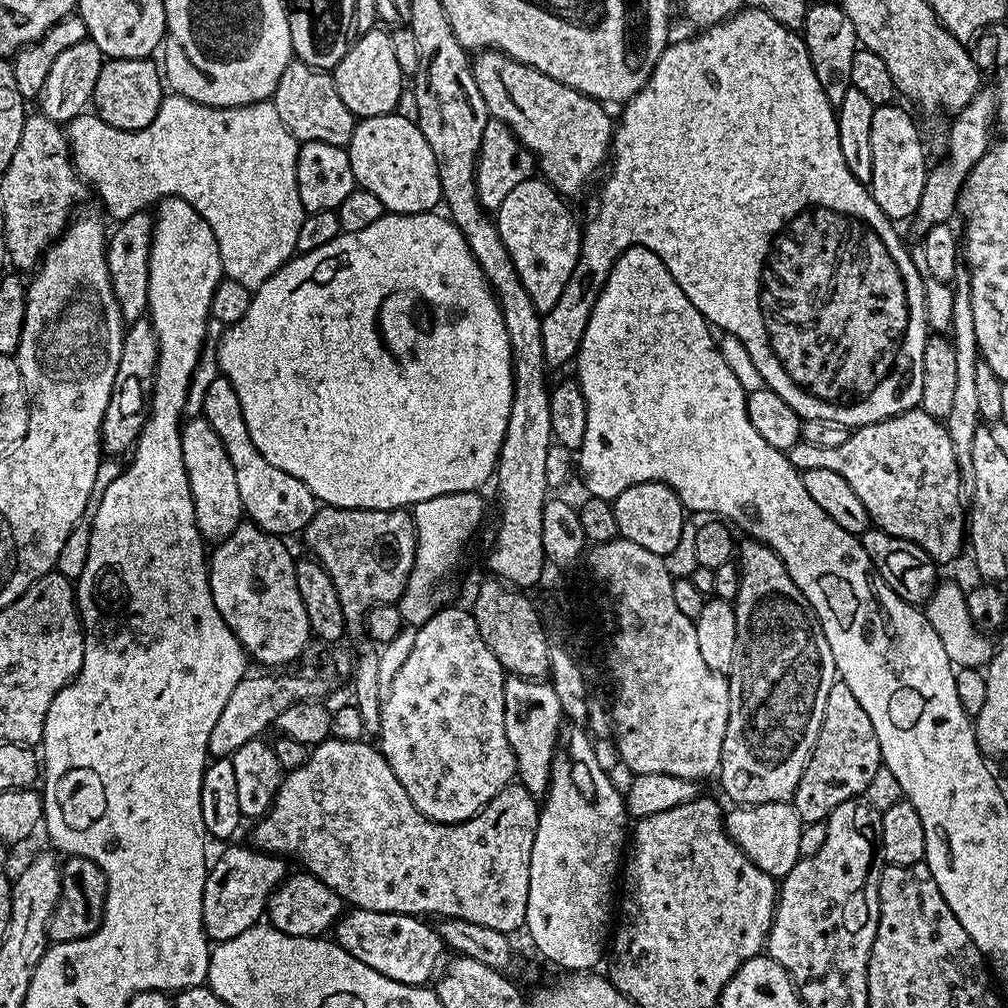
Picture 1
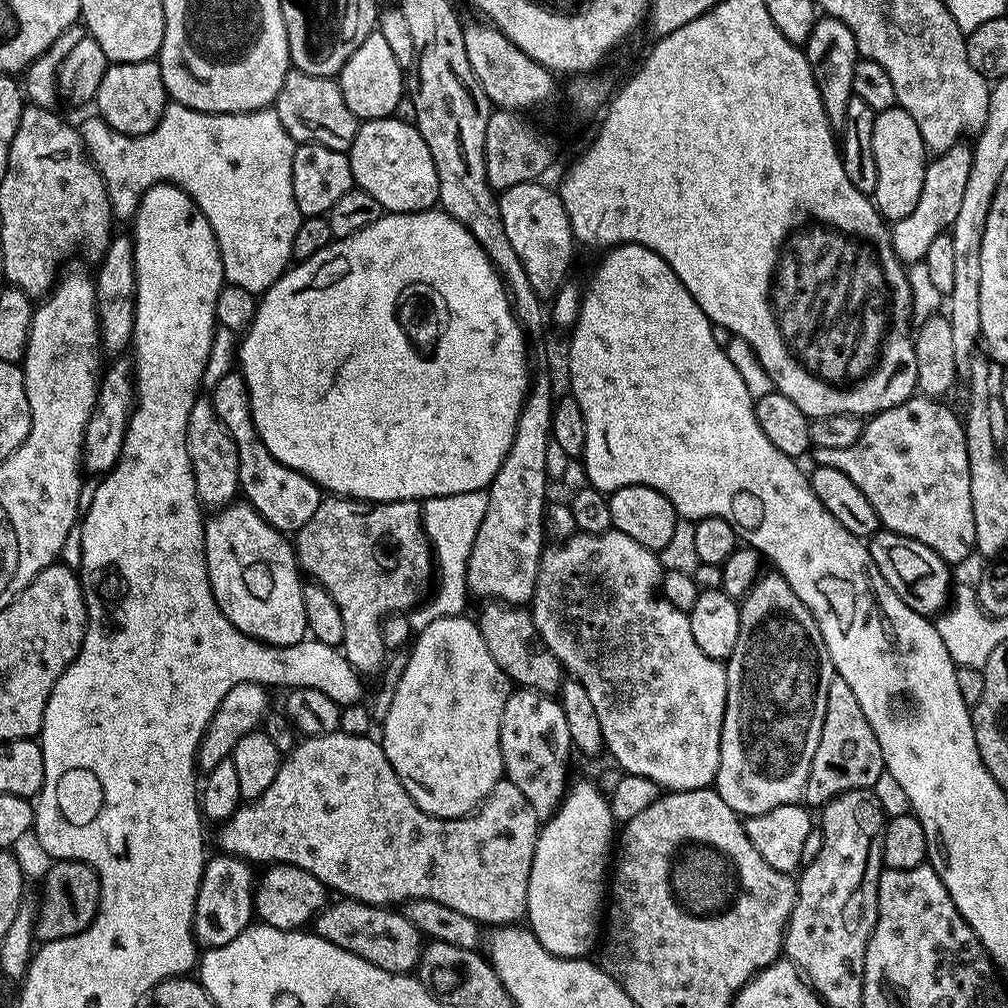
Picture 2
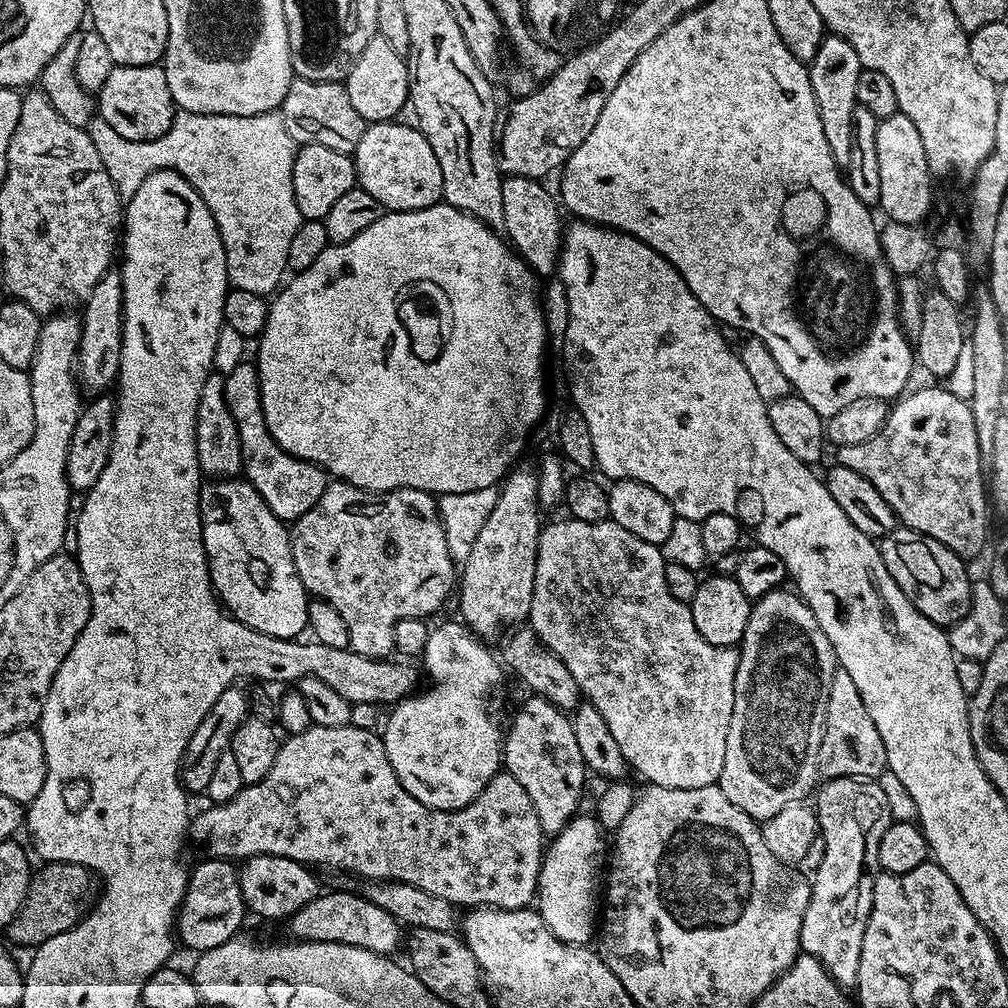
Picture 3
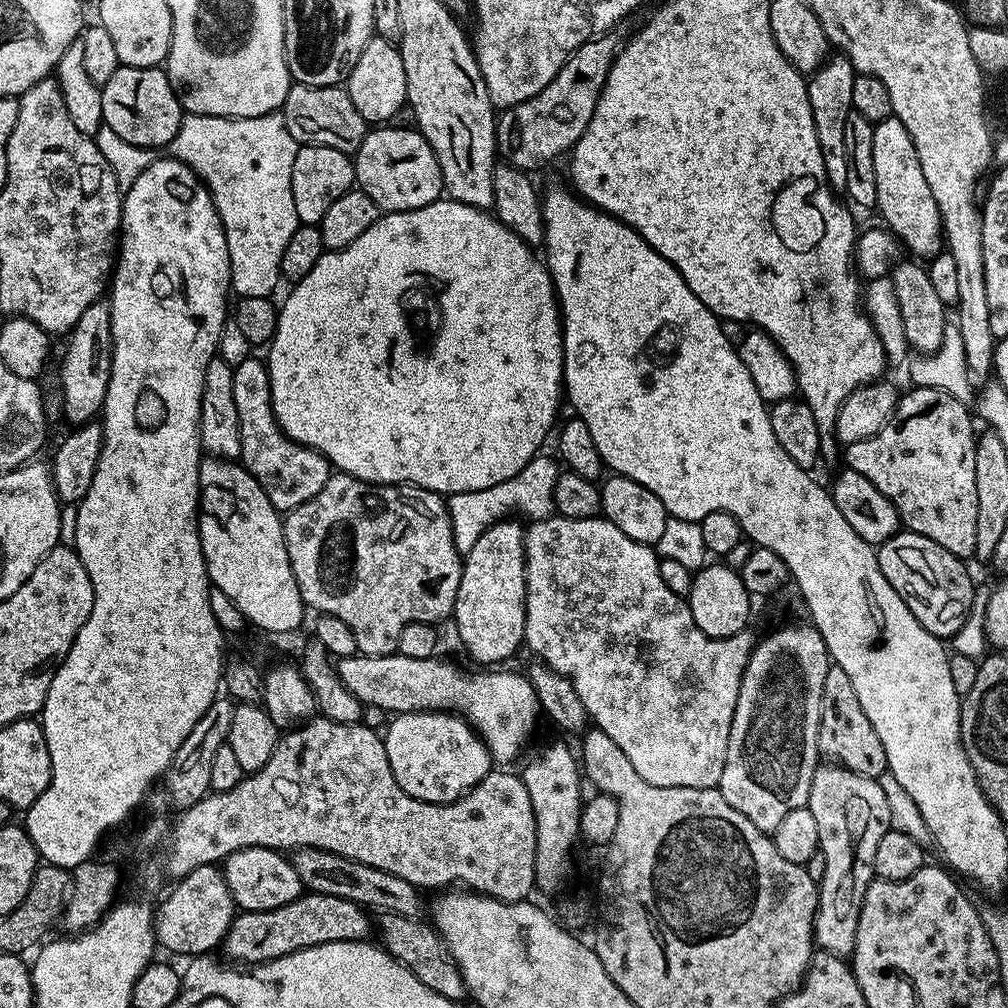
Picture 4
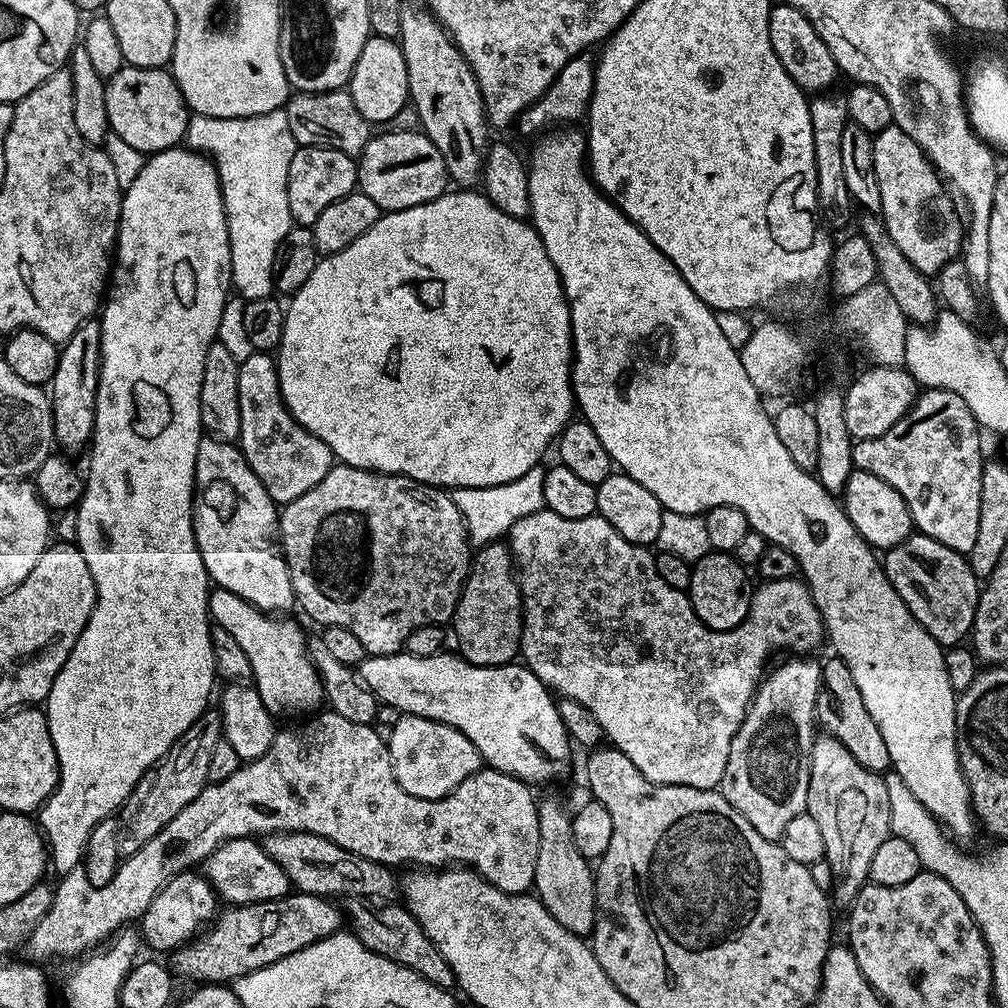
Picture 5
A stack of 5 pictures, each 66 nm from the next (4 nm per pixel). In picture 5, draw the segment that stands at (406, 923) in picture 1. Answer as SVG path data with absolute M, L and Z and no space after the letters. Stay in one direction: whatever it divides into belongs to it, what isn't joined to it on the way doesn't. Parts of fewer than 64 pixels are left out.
M293 891L277 900L267 900L257 904L237 904L228 906L216 919L203 929L191 942L180 945L170 956L170 968L177 977L189 976L196 982L234 982L240 976L250 974L259 968L270 966L322 938L341 931L342 912L335 908L331 899L315 896L309 892Z

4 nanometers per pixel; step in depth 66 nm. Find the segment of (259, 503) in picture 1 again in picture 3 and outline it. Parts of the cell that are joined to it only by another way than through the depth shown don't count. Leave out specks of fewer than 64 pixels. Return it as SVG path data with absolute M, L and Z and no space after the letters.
M245 362L234 366L224 376L224 393L226 406L230 406L230 414L234 414L234 422L238 426L238 438L242 446L242 472L249 484L262 494L262 502L274 510L278 519L294 522L306 514L322 498L330 477L319 464L312 464L297 456L292 456L270 434L262 414L260 401L260 380L256 377L255 363Z

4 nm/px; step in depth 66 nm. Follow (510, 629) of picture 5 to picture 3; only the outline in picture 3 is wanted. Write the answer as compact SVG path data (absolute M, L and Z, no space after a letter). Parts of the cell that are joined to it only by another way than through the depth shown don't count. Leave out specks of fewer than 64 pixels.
M509 471L499 485L498 502L494 510L490 510L490 518L486 518L482 530L478 530L478 538L474 538L474 547L470 549L470 558L466 558L458 572L459 619L465 628L472 631L473 636L480 637L484 642L491 642L503 628L523 625L528 620L534 598L534 566L542 527L538 482L535 471L516 471Z

